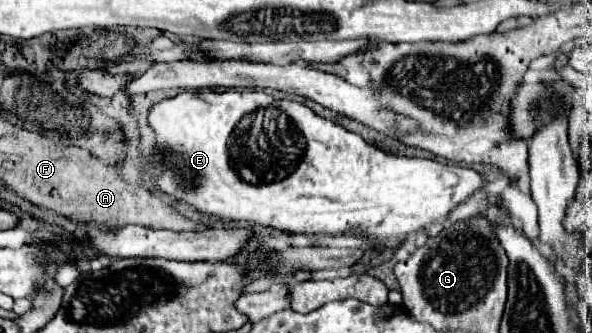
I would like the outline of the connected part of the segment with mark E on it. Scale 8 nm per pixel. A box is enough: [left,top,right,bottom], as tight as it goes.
[150,90,482,246]

